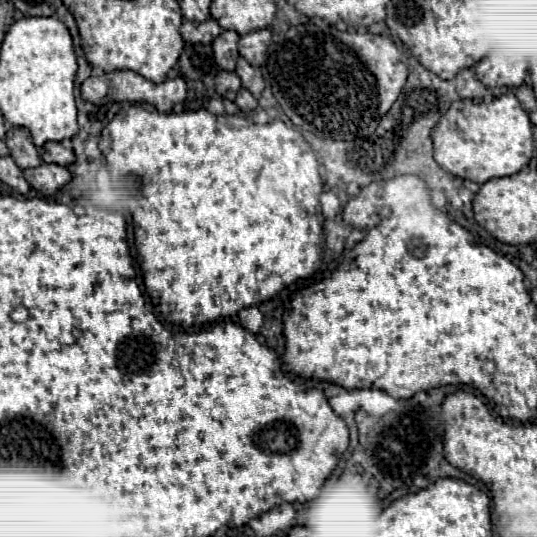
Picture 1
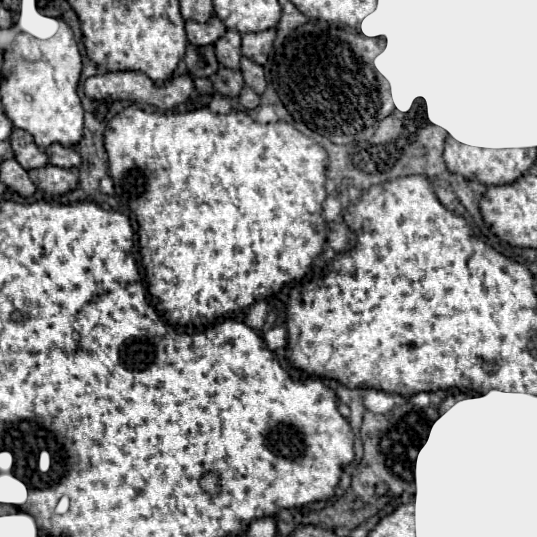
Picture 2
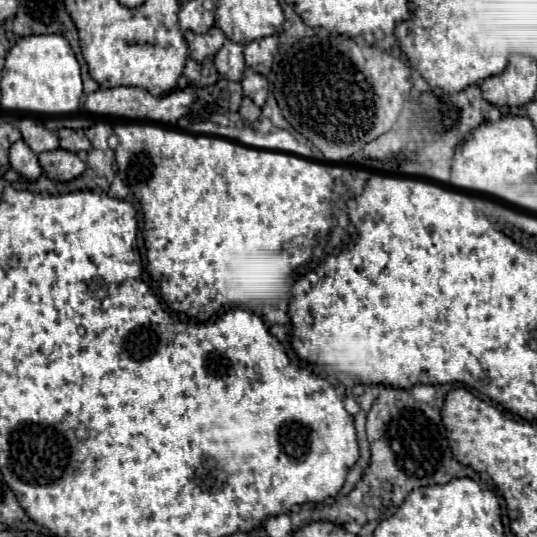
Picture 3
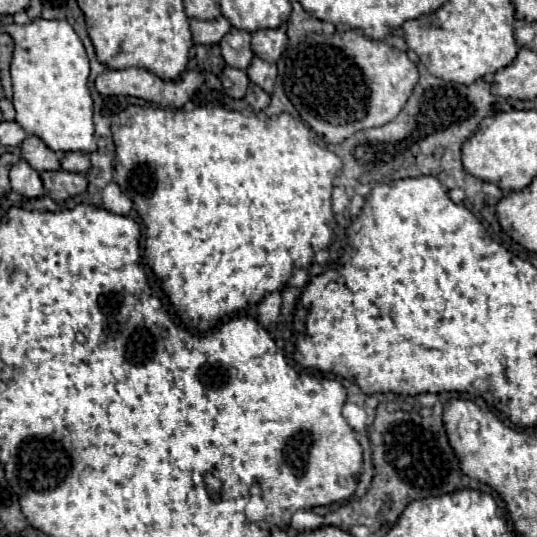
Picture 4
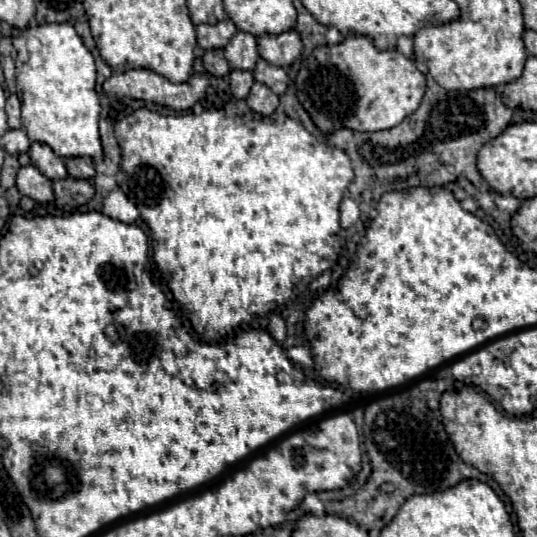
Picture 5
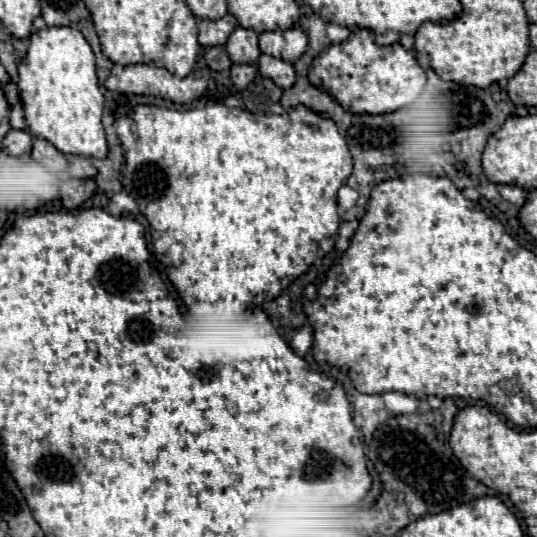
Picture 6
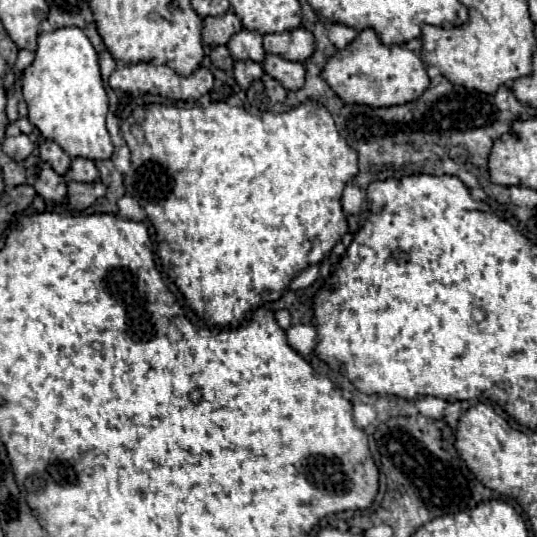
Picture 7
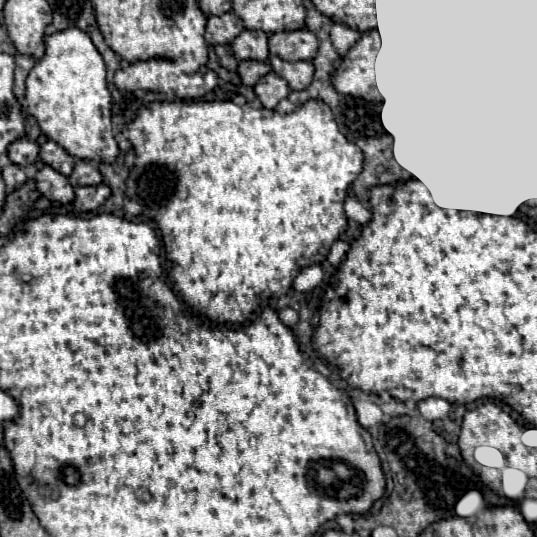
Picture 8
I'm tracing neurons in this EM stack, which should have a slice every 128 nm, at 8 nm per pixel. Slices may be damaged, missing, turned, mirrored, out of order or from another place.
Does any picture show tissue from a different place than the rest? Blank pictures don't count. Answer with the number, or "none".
none

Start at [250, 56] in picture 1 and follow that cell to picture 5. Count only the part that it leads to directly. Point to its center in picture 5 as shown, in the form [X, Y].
[283, 49]

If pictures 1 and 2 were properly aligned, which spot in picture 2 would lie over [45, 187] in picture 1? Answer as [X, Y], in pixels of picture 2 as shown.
[45, 187]

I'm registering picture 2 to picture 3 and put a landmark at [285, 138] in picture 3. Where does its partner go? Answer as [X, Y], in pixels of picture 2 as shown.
[287, 126]

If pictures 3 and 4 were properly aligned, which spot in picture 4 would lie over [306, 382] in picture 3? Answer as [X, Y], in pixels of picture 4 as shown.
[305, 390]

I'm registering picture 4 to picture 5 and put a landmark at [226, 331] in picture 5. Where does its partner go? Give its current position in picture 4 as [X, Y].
[221, 320]

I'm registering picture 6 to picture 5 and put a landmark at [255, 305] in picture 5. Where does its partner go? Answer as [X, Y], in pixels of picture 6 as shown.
[250, 293]

